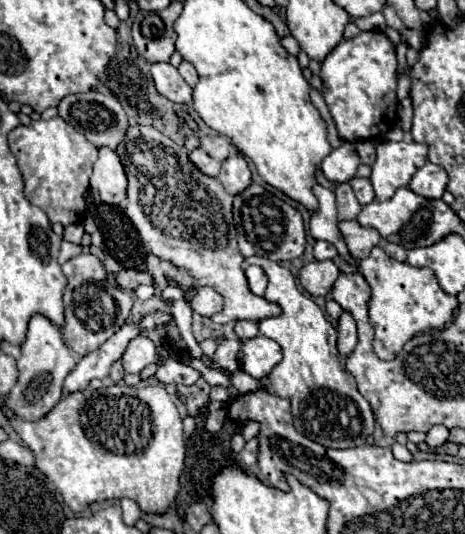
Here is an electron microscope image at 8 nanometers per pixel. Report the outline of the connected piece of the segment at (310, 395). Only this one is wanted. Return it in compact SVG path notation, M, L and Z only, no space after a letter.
M259 256L245 258L241 267L257 264L265 270L269 278L265 300L281 308L279 316L269 316L257 322L259 334L275 340L283 350L283 360L263 378L251 378L243 370L237 370L231 376L231 382L239 388L241 394L267 390L271 394L291 400L291 416L297 432L315 440L327 448L355 448L363 446L365 438L373 434L375 416L367 400L359 394L355 378L345 368L345 360L337 352L337 330L325 318L323 310L305 296L299 288L293 274L273 260L263 260Z

